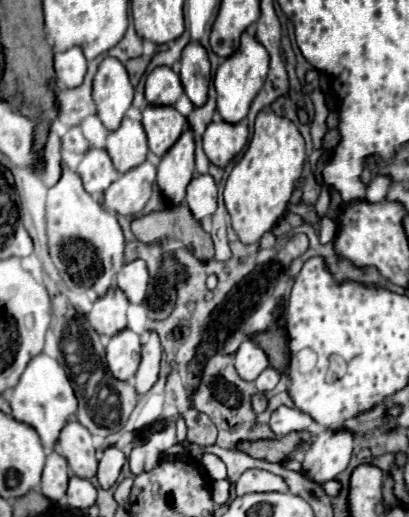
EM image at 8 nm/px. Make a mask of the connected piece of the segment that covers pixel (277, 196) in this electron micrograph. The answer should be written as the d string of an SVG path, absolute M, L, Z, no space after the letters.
M260 112L256 118L252 142L242 160L234 166L224 186L224 204L230 212L232 228L236 230L240 242L258 242L262 234L272 230L272 226L282 218L296 182L302 176L304 162L306 144L298 128L284 116Z

